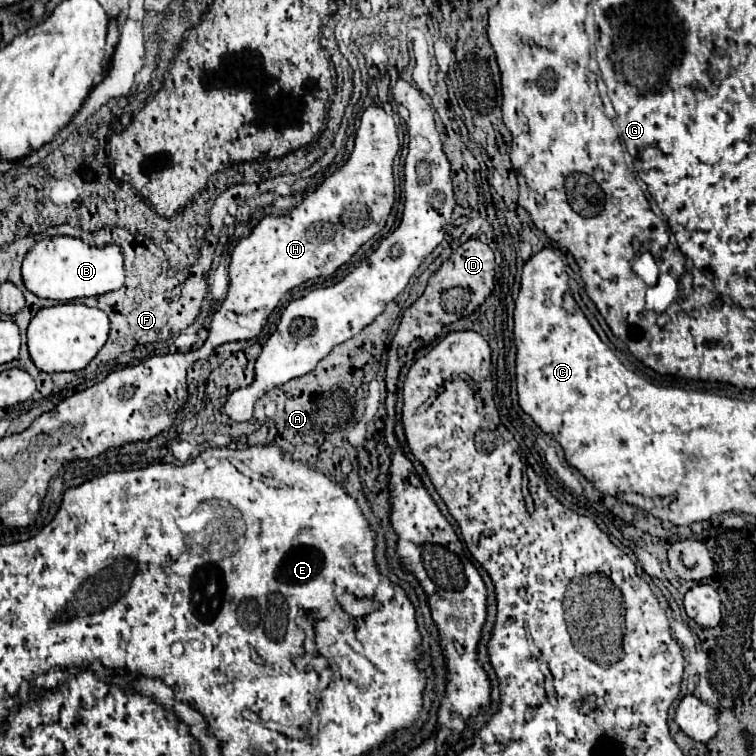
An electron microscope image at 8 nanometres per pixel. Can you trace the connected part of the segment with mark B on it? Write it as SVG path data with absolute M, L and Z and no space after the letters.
M45 237L25 255L21 275L27 291L45 299L67 301L103 295L123 287L123 253L115 245L105 245L105 249L97 249L75 237Z

